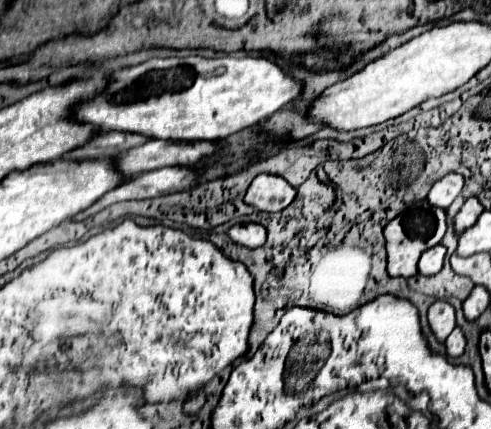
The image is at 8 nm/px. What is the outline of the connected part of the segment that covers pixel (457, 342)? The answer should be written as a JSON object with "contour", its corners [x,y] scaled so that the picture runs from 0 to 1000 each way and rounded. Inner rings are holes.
{"contour":[[[929,762],[929,767],[912,781],[912,790],[904,795],[904,804],[908,804],[908,823],[912,823],[916,832],[937,832],[937,828],[945,823],[949,790],[945,790],[937,762]]]}

